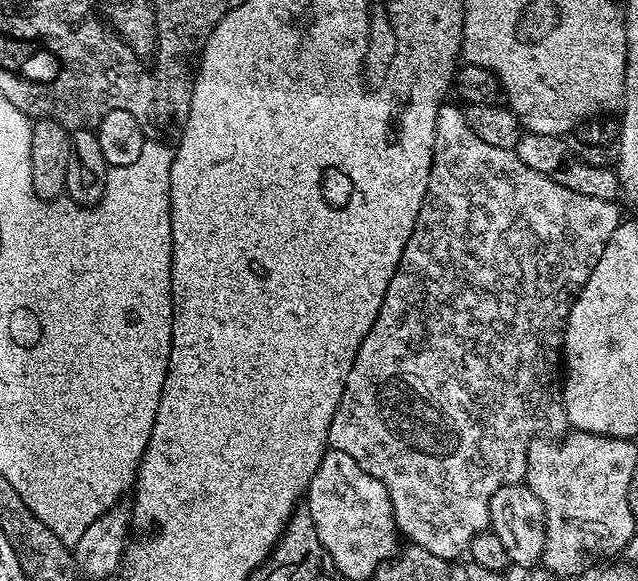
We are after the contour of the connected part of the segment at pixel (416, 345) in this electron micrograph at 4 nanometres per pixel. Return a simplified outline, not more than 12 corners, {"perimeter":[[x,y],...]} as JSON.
{"perimeter":[[439,108],[327,438],[455,561],[621,222]]}

